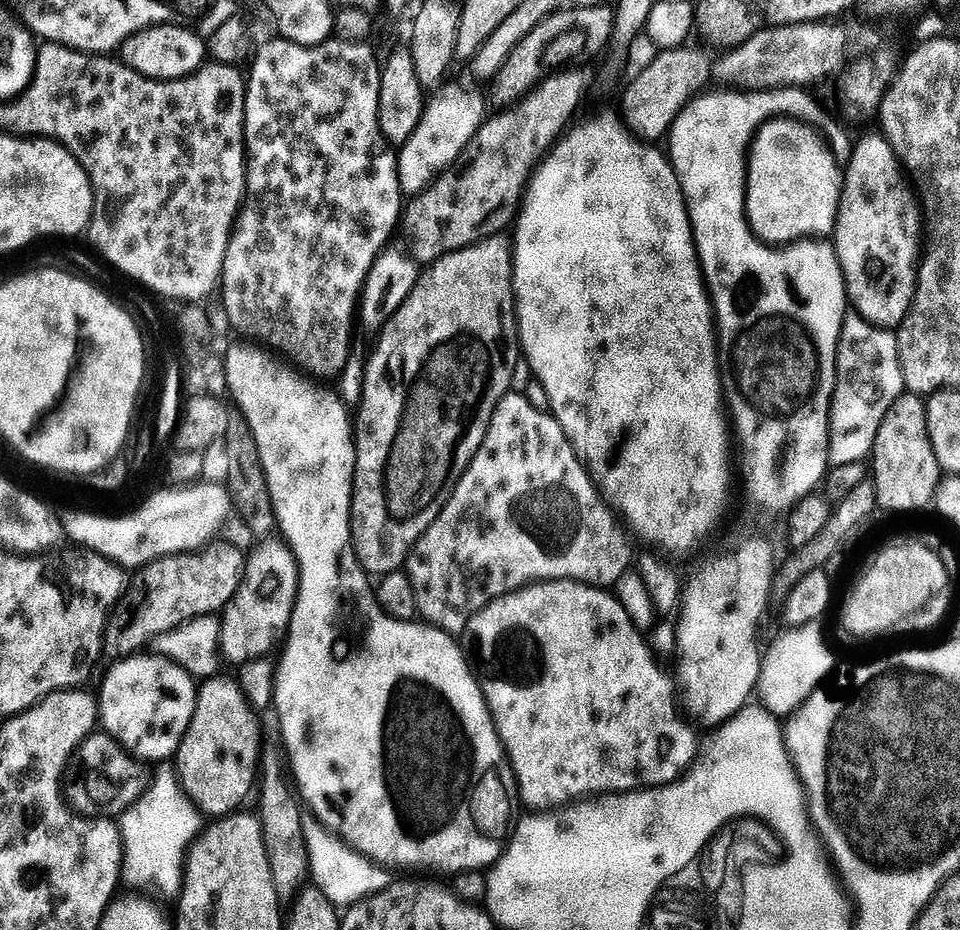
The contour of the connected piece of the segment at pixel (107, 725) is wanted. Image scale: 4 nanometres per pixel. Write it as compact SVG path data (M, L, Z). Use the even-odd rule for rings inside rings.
M159 654L125 657L110 667L101 692L98 692L100 724L103 731L118 741L126 752L142 762L167 761L180 749L196 713L199 687L195 677L180 664Z

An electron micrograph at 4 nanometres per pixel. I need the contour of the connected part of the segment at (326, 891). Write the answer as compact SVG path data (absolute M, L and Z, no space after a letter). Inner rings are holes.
M304 820L304 842L308 847L308 867L315 887L335 906L351 906L368 896L386 890L390 883L389 873L381 865L360 855L355 848L325 828L319 820ZM316 879L316 880L314 880Z

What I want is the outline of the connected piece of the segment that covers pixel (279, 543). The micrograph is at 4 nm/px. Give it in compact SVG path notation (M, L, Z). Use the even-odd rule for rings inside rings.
M264 538L259 544L245 561L243 581L221 621L221 657L235 666L269 655L276 638L291 625L296 608L299 570L292 549L280 538Z

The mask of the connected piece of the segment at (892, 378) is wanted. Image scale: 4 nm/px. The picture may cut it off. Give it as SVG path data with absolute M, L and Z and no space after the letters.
M852 310L844 317L836 355L836 389L828 434L828 462L835 467L864 462L872 455L876 435L893 402L905 391L900 341L895 331L877 328Z

